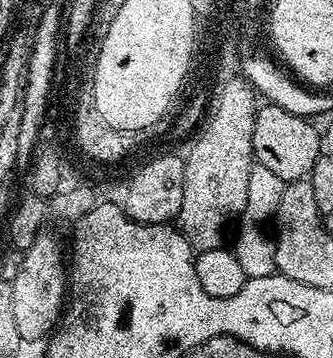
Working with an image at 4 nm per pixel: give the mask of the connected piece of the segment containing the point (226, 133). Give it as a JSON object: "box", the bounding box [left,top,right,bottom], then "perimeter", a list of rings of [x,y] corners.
{"box":[179,77,259,251],"perimeter":[[[242,77],[229,81],[226,93],[229,103],[217,107],[209,132],[197,143],[197,147],[191,149],[193,158],[187,161],[186,176],[183,177],[179,227],[190,244],[201,251],[222,246],[226,242],[225,230],[232,223],[234,226],[245,214],[247,181],[255,165],[253,118],[257,115],[259,95],[252,84]]]}

